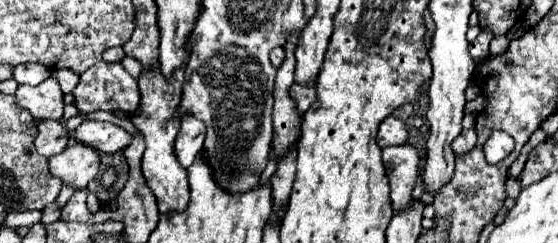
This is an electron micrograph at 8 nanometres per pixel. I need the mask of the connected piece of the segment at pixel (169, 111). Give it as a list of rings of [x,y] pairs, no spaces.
[[[155,64],[151,72],[143,72],[139,78],[139,92],[141,92],[141,104],[137,112],[131,116],[131,122],[141,130],[145,138],[145,154],[141,162],[143,176],[147,180],[147,186],[157,198],[159,212],[177,210],[183,212],[189,202],[189,182],[187,182],[187,170],[175,160],[175,136],[179,134],[181,118],[179,118],[179,104],[181,104],[181,92],[185,82],[185,68],[181,66],[169,80],[165,80],[159,72],[159,66]]]

